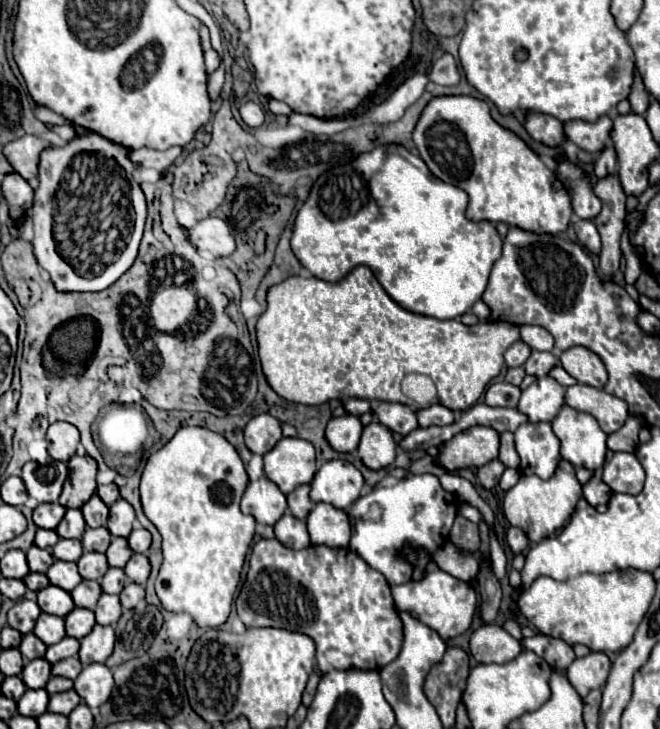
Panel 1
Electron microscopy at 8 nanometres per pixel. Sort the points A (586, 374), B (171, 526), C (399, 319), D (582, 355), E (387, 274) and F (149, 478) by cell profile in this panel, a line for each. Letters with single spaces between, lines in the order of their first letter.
A D
B F
C
E

